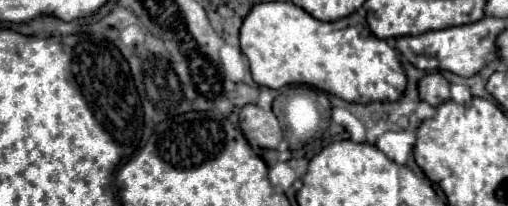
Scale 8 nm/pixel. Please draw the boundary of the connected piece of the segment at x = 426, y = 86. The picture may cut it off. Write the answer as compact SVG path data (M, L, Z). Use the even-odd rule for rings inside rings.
M427 73L421 81L419 81L419 95L423 101L427 101L429 105L437 107L445 101L451 99L449 93L449 81L441 75L441 73Z

